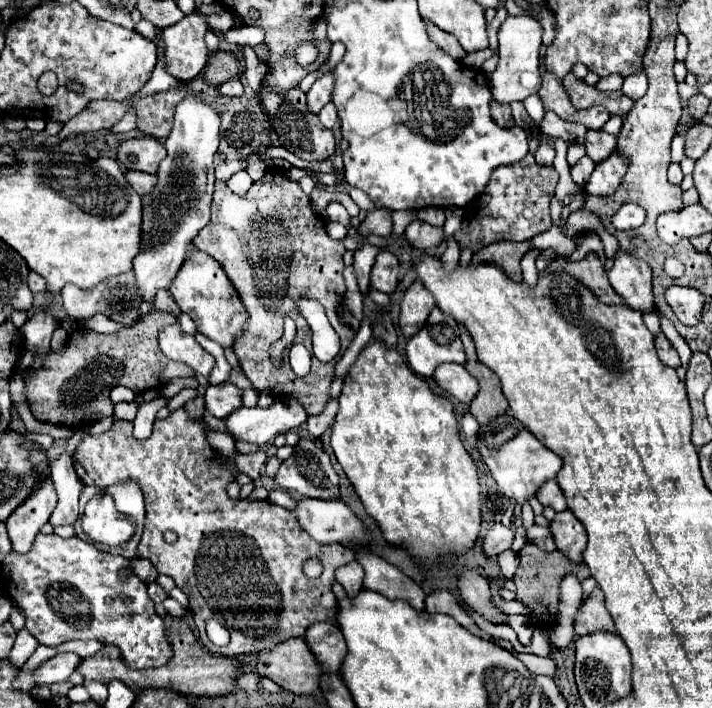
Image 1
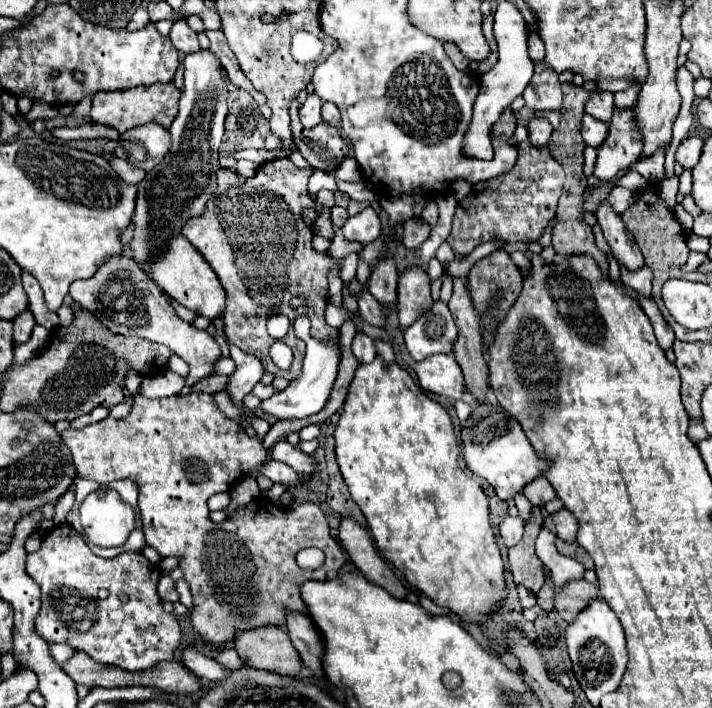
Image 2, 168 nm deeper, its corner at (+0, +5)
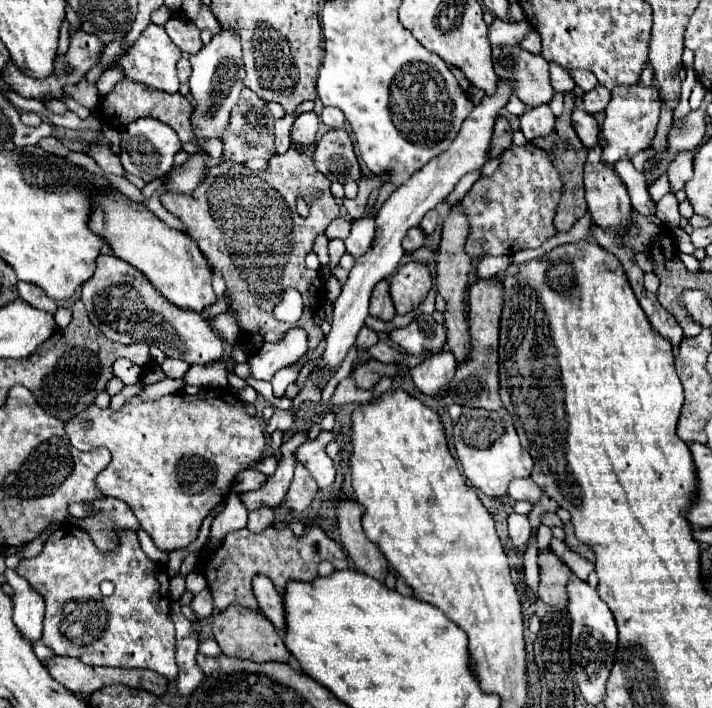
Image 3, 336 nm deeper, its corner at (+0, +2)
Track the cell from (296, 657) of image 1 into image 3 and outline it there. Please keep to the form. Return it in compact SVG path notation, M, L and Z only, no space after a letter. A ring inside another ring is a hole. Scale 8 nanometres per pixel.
M230 605L228 609L214 615L212 633L214 633L214 639L218 641L222 653L226 653L226 655L242 657L242 659L254 659L258 663L264 663L264 661L288 663L288 659L290 659L290 651L286 649L282 637L276 633L274 625L262 613L256 613L248 607Z

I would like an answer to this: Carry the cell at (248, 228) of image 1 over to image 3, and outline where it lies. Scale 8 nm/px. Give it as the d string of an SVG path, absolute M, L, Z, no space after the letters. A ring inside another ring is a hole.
M288 149L284 155L272 157L268 171L246 173L246 175L244 173L234 173L234 175L218 173L218 165L216 165L216 167L208 169L204 181L198 185L198 189L194 193L182 195L182 193L164 191L160 201L170 213L174 213L178 219L182 219L182 223L188 227L188 235L198 243L198 247L206 255L210 267L222 273L222 277L226 281L226 289L230 291L230 297L232 297L232 305L228 311L236 315L242 333L254 343L256 349L264 341L278 341L294 325L298 325L310 333L310 351L314 351L318 347L324 333L320 327L316 327L312 323L312 315L314 315L314 309L318 309L322 303L324 281L322 281L320 273L306 269L304 257L310 253L310 247L312 247L312 241L316 239L316 235L324 233L324 229L328 227L328 223L334 217L340 217L340 209L330 193L330 181L316 169L312 157L298 153L296 149ZM310 193L318 193L318 201L314 201L312 215L308 219L302 219L296 213L296 197L298 195L304 197ZM286 287L298 289L304 299L304 313L302 313L300 321L294 325L280 323L272 313L274 307L278 305L278 301L282 299L282 291Z

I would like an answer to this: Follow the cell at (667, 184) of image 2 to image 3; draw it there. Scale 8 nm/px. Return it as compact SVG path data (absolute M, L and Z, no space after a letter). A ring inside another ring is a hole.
M672 193L664 195L660 199L660 203L656 205L656 217L668 227L668 229L676 229L680 223L680 213L678 213L678 201Z

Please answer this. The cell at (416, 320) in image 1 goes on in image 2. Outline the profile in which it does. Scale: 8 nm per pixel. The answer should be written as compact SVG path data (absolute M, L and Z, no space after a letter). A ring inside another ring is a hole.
M408 266L398 280L398 318L408 328L432 306L430 278L422 266Z

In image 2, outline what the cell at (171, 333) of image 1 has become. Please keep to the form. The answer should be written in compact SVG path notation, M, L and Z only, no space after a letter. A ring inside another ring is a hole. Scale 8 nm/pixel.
M110 258L104 266L98 268L92 278L74 280L70 284L70 296L76 304L90 310L112 332L124 336L140 336L150 342L168 346L174 354L188 362L188 386L194 386L204 376L210 376L214 362L220 358L220 348L216 340L206 330L196 330L192 324L180 320L166 302L166 296L154 284L154 280L132 258Z

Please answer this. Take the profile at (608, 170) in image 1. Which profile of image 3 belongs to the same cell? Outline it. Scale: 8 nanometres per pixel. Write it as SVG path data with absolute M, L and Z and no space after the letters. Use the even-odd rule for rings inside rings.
M618 85L612 89L612 99L606 107L606 121L604 121L604 137L608 145L602 149L602 161L614 165L622 157L632 157L638 151L644 151L650 141L654 139L656 125L660 115L660 95L654 87L636 85Z

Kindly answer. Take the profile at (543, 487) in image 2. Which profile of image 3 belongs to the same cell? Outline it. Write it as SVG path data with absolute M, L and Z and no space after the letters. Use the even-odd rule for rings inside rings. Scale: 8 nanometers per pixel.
M516 479L508 483L508 495L514 501L532 501L536 503L542 495L542 489L538 489L538 485L532 479Z

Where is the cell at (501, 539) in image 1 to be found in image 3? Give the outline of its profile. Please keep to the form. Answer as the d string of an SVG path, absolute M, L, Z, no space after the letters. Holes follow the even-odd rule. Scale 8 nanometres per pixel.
M510 513L508 517L508 531L510 531L510 539L514 543L514 547L524 547L530 539L530 521L526 515L518 515L518 513Z

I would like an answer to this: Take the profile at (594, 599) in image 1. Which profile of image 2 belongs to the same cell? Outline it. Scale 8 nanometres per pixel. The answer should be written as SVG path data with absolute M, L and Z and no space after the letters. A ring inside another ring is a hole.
M582 578L566 584L562 590L556 590L554 608L566 622L572 622L588 606L588 602L592 602L592 598L598 598L598 586Z

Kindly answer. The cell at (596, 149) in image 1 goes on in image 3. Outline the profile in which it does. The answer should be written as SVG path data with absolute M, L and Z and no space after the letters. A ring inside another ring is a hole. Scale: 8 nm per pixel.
M574 109L572 111L572 125L588 149L598 143L598 123L590 113L586 113L582 109Z

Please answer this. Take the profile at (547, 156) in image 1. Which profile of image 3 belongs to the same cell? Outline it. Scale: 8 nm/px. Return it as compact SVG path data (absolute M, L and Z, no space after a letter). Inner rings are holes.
M538 105L528 109L522 117L520 117L520 129L526 135L528 141L532 141L534 137L542 137L546 133L550 133L550 129L554 129L554 113L550 111L548 105Z

